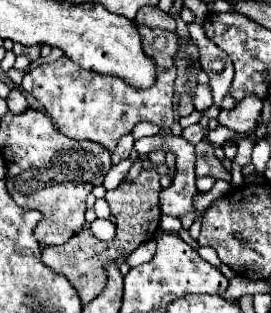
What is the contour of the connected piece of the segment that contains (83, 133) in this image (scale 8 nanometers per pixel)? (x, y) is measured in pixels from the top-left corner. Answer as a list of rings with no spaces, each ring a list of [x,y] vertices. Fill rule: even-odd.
[[[134,23],[134,27],[138,27],[138,33],[142,35],[142,49],[154,59],[158,67],[156,81],[148,89],[130,87],[130,83],[122,83],[122,79],[114,79],[114,75],[94,75],[94,71],[78,67],[74,61],[66,57],[60,57],[54,63],[36,65],[24,75],[22,89],[44,105],[44,109],[48,111],[48,115],[52,117],[54,125],[60,129],[62,135],[70,139],[88,139],[100,143],[108,151],[114,151],[120,137],[130,133],[132,127],[140,121],[154,123],[162,129],[172,127],[174,123],[172,97],[174,97],[174,79],[176,79],[174,59],[178,57],[180,51],[180,39],[176,33],[164,29],[152,29],[138,23]],[[160,35],[168,39],[168,47],[158,53],[152,49],[152,41]]]

